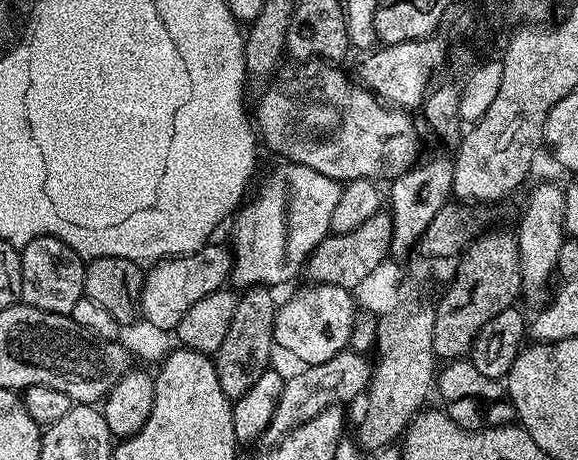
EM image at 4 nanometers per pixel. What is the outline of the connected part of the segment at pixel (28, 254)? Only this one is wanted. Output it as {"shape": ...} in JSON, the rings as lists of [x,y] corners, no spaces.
{"shape":[[[34,237],[28,245],[22,246],[21,259],[21,295],[22,304],[32,305],[49,313],[70,314],[73,307],[84,296],[83,284],[84,258],[74,253],[69,246],[56,237]]]}

